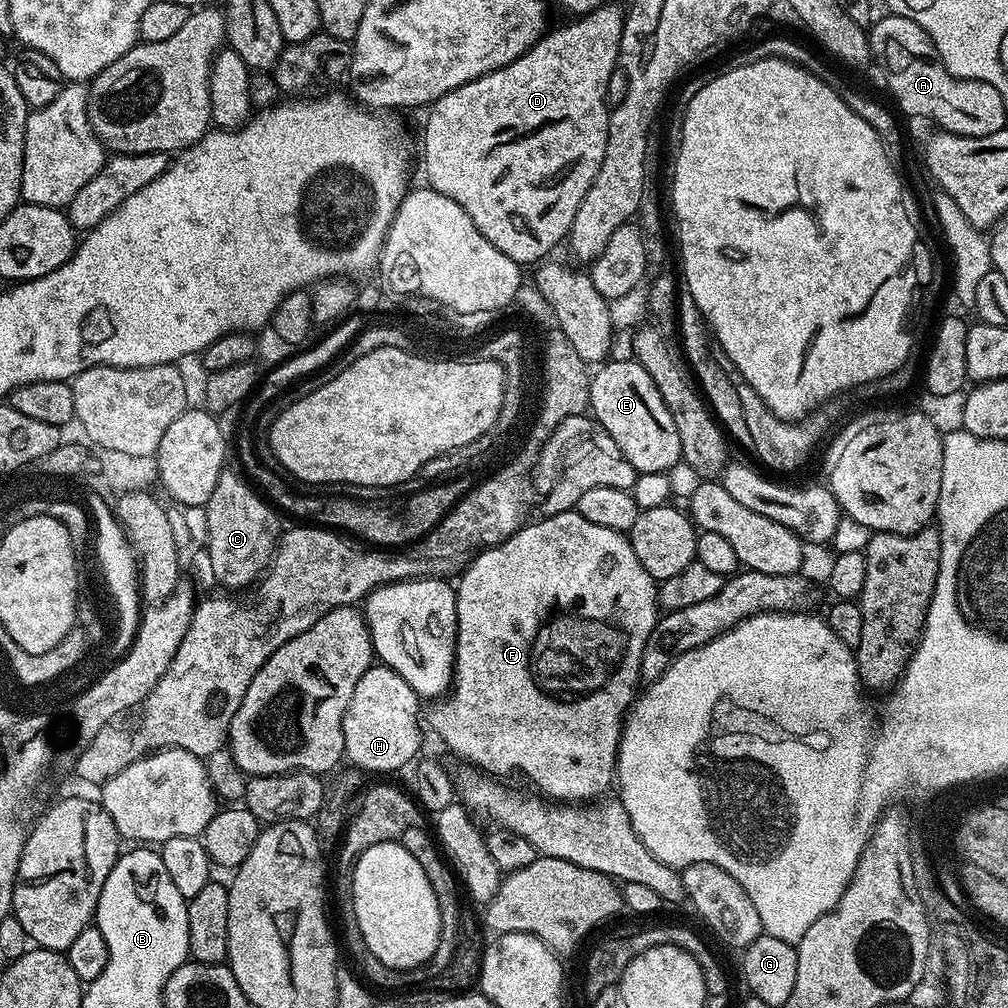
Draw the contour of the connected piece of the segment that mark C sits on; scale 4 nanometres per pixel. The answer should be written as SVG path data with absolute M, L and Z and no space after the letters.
M221 472L218 486L214 486L214 494L210 494L207 504L203 505L208 531L208 564L212 567L213 578L224 590L247 589L259 581L272 561L272 553L276 551L276 541L282 531L280 520L276 517L277 509L237 472Z

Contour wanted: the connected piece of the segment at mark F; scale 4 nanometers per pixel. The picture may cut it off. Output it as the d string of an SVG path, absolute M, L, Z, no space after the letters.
M575 510L539 519L525 523L509 540L477 551L460 584L455 585L456 661L452 671L452 686L447 695L433 703L436 705L429 712L427 709L426 724L457 756L457 761L487 772L493 778L508 778L504 776L521 772L537 788L533 789L549 801L592 802L603 797L607 793L604 791L614 784L616 755L620 753L620 729L637 695L636 684L641 683L642 650L646 650L646 638L650 638L656 629L657 619L662 612L658 603L658 584L650 574L646 574L646 566L638 562L638 554L634 554L625 533L615 532L606 526L594 526L594 522L582 518L582 514Z

